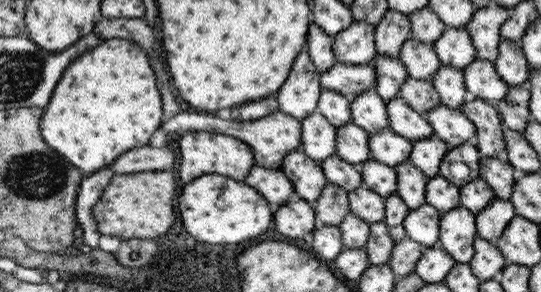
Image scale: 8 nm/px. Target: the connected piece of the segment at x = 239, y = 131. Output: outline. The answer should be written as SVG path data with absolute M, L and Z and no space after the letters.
M280 111L270 113L266 117L260 117L260 119L254 119L254 121L224 120L214 116L213 113L212 115L206 115L206 113L178 113L168 123L164 123L162 129L166 133L174 133L174 131L180 131L180 133L191 131L216 132L238 138L250 146L255 165L266 169L280 170L284 155L288 151L296 151L301 147L301 124L296 119Z

